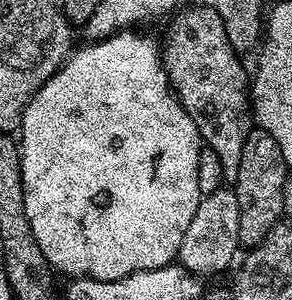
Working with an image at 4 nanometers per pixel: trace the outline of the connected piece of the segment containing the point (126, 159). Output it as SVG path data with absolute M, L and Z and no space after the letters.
M133 29L121 30L110 38L99 38L86 44L90 46L82 46L79 50L77 47L59 70L34 93L22 117L20 153L24 212L28 216L32 236L36 236L36 244L40 244L40 252L47 267L55 271L58 269L62 274L111 282L141 270L169 266L177 259L184 234L192 218L196 216L200 199L196 184L196 164L204 143L202 137L198 135L192 116L188 116L182 103L174 97L174 91L170 88L170 77L166 75L166 67L162 65L159 51L157 49L154 51L150 47L149 40L138 33L142 32L135 32Z

